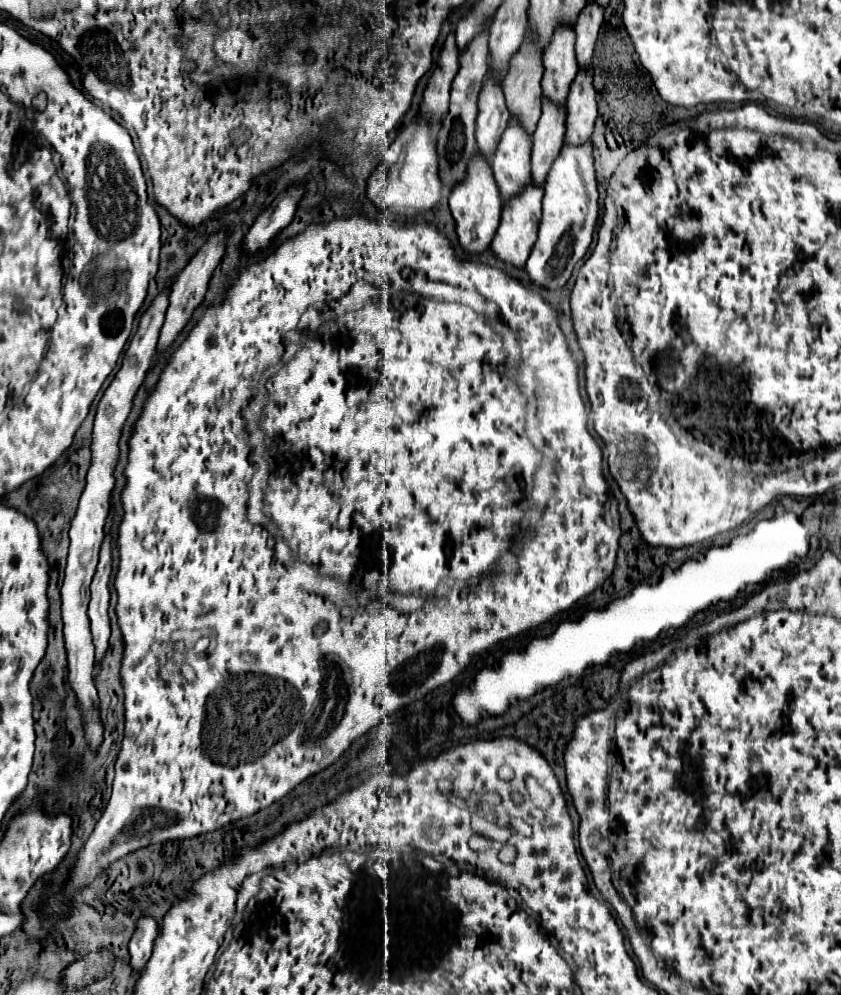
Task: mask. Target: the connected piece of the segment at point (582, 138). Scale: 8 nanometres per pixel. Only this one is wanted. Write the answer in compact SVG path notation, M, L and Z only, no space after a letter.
M578 72L566 102L566 134L564 142L580 146L590 140L596 120L596 100L592 88L592 72Z

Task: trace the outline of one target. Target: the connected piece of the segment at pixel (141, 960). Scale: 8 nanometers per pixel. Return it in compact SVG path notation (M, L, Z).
M150 916L140 918L138 928L136 928L136 932L134 932L134 936L132 936L130 944L128 944L132 970L140 972L146 966L146 962L148 962L148 958L152 954L152 946L154 946L156 936L158 936L158 926L156 926L154 918L150 918Z

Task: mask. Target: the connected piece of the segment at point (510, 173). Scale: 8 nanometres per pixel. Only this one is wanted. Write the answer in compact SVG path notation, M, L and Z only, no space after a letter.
M510 120L492 158L492 172L502 196L502 206L512 198L512 194L516 194L516 190L520 190L520 186L524 186L524 182L528 182L530 152L532 138L516 120Z

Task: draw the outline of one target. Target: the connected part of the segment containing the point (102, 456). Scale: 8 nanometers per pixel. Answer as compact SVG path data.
M166 290L164 294L160 294L152 306L144 312L144 316L140 318L140 328L136 332L136 336L132 338L124 360L122 360L122 368L118 370L116 378L112 380L112 384L106 388L106 392L102 394L100 402L98 402L98 412L96 412L96 420L94 420L94 430L92 430L92 466L88 470L86 476L86 488L82 492L80 498L80 506L78 512L72 520L72 528L70 528L70 554L68 554L68 566L66 566L66 578L62 584L62 618L64 618L64 640L66 640L66 648L68 648L68 668L70 668L70 684L80 700L80 706L84 710L84 732L86 732L86 740L90 742L90 748L96 750L96 746L100 746L102 742L102 722L98 718L98 692L94 688L92 682L92 668L94 668L94 644L92 644L92 634L90 634L90 618L86 614L88 610L88 602L90 602L90 582L92 576L96 572L96 564L98 564L98 552L100 552L100 542L104 538L104 522L108 516L108 508L110 508L110 492L114 488L114 470L118 464L118 456L120 456L120 448L118 448L118 440L122 434L122 426L132 410L132 400L140 388L140 384L144 382L146 370L152 364L152 358L156 354L156 342L158 342L158 334L160 334L160 326L164 324L164 316L166 316L166 308L168 308L168 296L170 290Z

